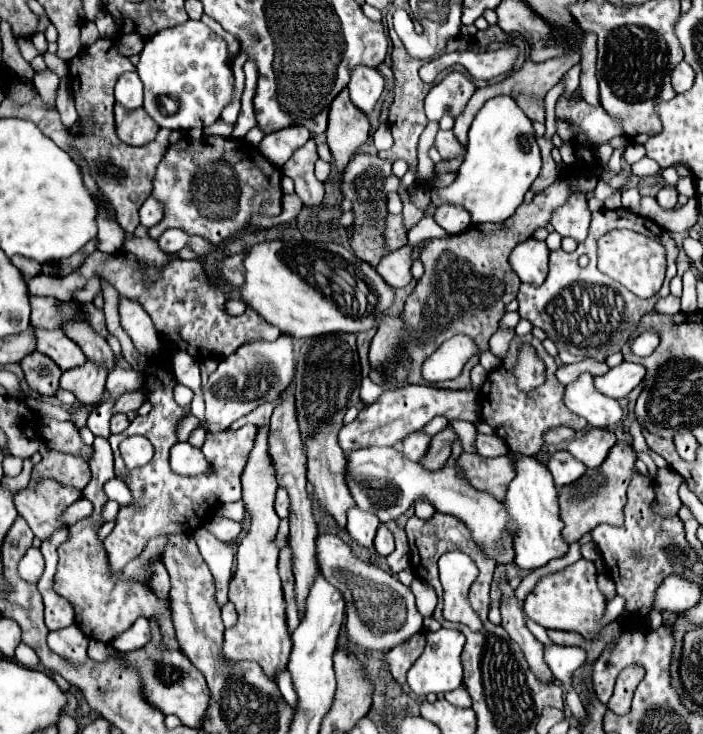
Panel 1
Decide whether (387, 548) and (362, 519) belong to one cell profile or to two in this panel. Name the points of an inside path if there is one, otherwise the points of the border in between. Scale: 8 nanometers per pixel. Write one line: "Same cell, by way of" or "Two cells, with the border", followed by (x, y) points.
Two cells, with the border (374, 549), (373, 542), (378, 527), (382, 523)

